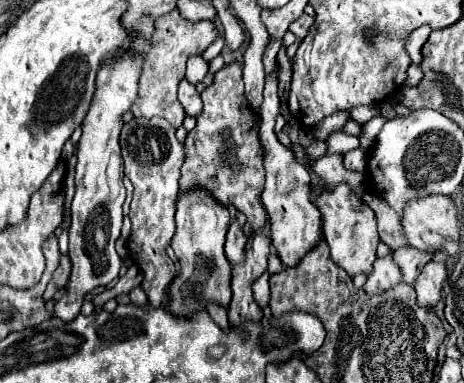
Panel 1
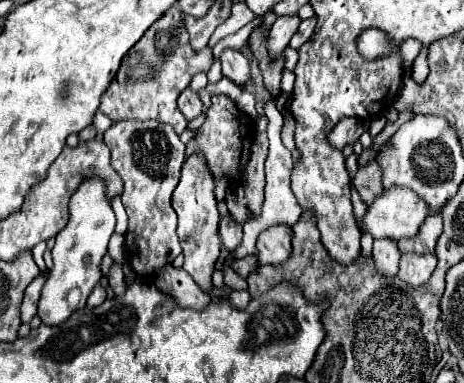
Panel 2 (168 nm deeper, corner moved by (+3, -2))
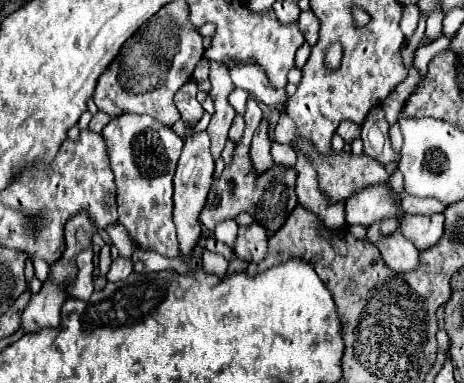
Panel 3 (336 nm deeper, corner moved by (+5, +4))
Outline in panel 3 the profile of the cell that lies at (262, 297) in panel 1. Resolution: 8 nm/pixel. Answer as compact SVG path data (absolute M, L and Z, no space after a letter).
M209 250L203 252L203 270L205 270L207 274L215 274L215 276L223 278L223 276L227 274L227 266L229 266L229 262L227 262L223 256L213 254L213 252L209 252Z

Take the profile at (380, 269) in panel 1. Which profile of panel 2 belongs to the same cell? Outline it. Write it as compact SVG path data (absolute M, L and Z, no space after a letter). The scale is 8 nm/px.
M385 238L373 242L373 258L377 262L377 270L381 274L395 276L397 274L397 262L399 262L399 248L397 242Z

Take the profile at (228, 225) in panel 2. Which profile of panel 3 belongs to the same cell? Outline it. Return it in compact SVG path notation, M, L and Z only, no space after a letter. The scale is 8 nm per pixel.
M249 98L247 100L247 112L245 112L245 134L243 134L241 142L235 148L233 162L223 170L221 178L217 182L213 182L211 192L207 196L207 206L201 212L201 224L209 230L217 228L217 224L223 222L223 220L235 218L239 212L251 212L251 208L257 204L257 200L267 200L267 230L273 234L283 226L285 218L297 206L295 168L283 168L283 166L273 164L271 170L263 172L261 176L257 176L253 172L251 158L249 158L249 144L251 144L251 136L253 136L255 128L259 126L261 118L263 118L261 108L257 106L257 102L253 98Z

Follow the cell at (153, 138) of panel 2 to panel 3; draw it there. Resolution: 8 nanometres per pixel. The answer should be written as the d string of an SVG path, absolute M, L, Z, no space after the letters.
M121 114L111 118L103 128L111 170L117 184L117 206L119 222L127 228L129 236L141 250L151 250L167 258L179 256L179 242L175 224L171 218L173 210L173 174L183 148L183 140L165 124L155 122L151 116Z

